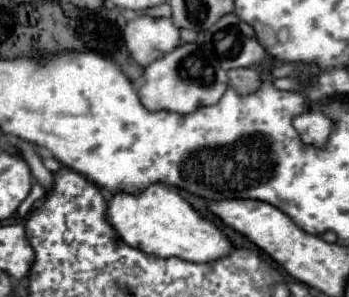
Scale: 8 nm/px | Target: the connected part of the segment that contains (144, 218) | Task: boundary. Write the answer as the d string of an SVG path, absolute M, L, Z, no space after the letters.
M150 184L138 194L114 192L106 202L106 220L120 240L158 258L180 258L188 262L212 262L232 250L230 240L212 222L204 220L176 190L164 184Z

